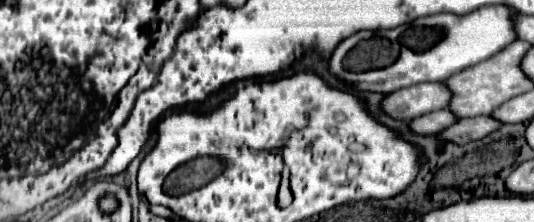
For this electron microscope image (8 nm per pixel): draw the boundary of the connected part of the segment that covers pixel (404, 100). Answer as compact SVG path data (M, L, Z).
M422 82L388 94L382 102L386 114L400 120L412 120L422 114L448 108L452 92L444 82Z

